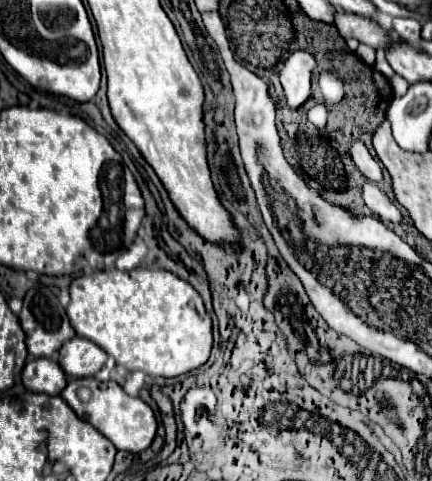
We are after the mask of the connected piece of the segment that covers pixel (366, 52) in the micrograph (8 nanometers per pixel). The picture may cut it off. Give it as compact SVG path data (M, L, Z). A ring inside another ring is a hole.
M360 44L355 52L356 56L363 62L373 65L376 60L376 52L370 46Z

